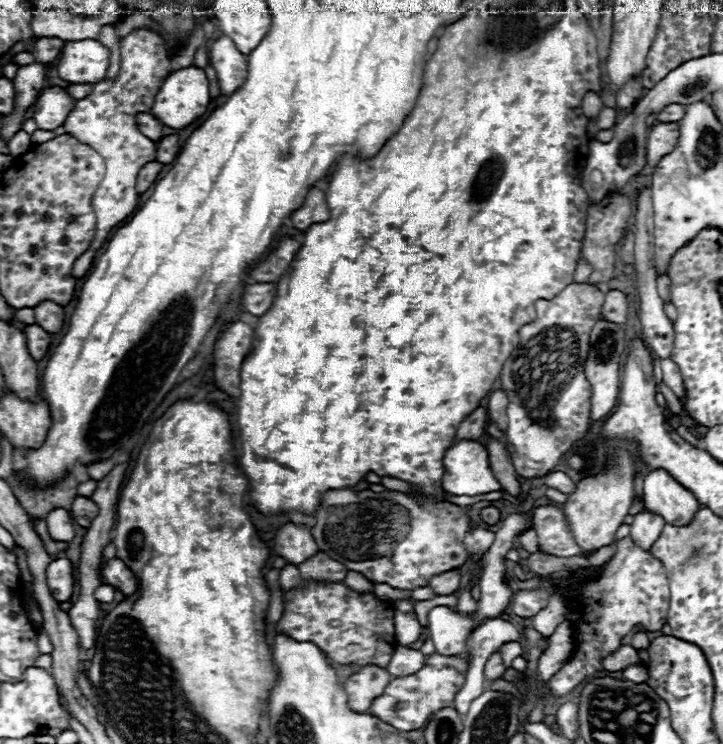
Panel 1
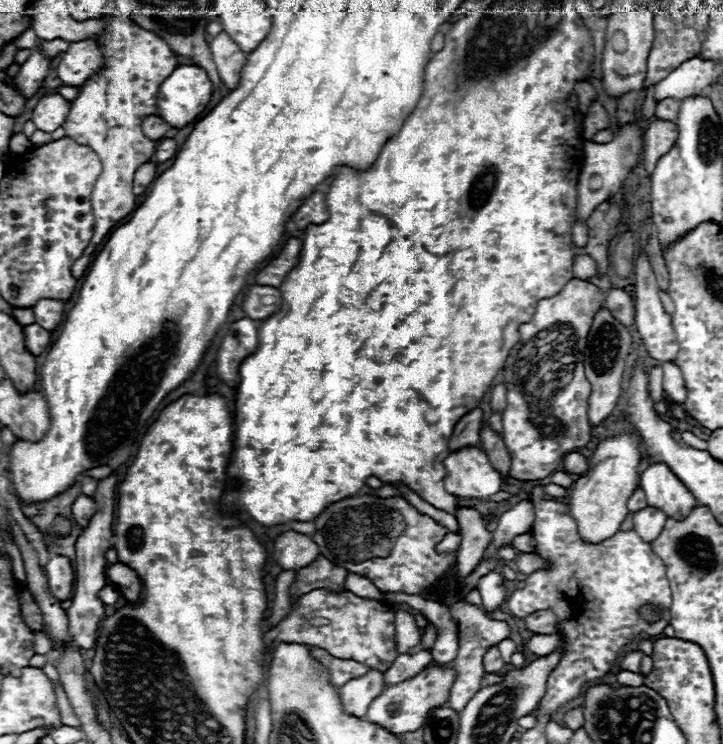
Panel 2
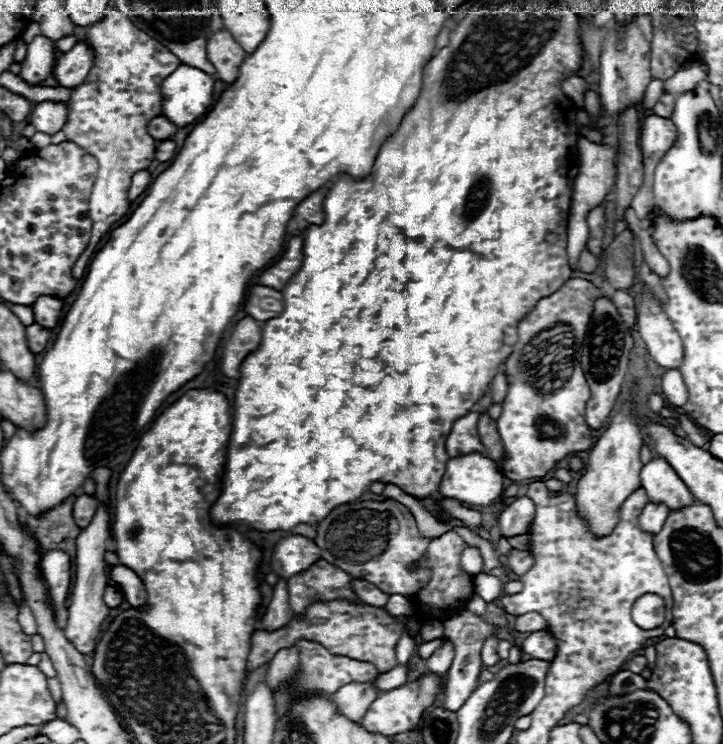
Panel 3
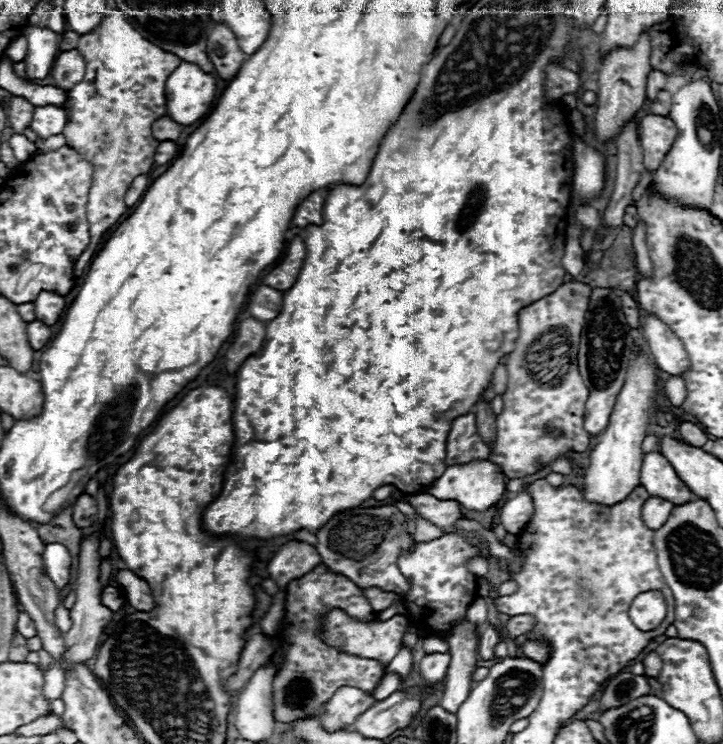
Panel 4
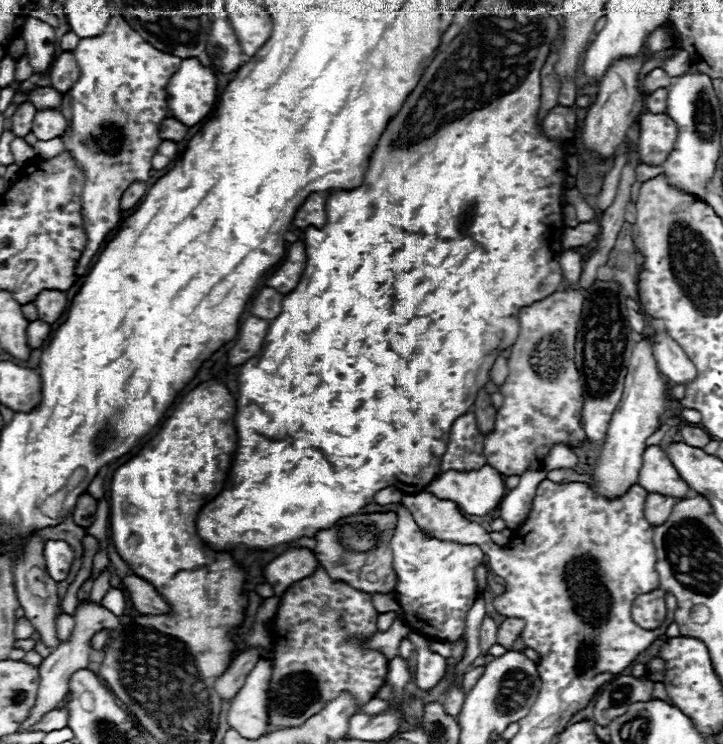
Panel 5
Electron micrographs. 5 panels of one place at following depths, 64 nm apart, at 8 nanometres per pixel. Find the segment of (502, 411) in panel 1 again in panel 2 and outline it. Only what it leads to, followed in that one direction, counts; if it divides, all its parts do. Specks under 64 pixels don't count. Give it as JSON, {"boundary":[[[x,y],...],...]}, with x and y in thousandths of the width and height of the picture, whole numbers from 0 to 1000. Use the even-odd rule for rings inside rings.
{"boundary":[[[689,513],[689,516],[680,522],[678,543],[680,543],[680,551],[689,551],[689,554],[694,554],[694,551],[700,548],[700,519],[697,519],[694,513]]]}

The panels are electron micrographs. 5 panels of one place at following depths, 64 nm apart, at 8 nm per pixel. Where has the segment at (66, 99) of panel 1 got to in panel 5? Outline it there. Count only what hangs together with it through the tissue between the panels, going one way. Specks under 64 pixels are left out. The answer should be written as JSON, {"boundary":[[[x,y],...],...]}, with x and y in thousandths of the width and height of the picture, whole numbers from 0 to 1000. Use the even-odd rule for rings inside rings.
{"boundary":[[[53,148],[53,156],[47,159],[47,177],[44,177],[53,188],[83,185],[89,175],[91,175],[91,159],[86,156],[83,148],[69,148],[69,151]]]}

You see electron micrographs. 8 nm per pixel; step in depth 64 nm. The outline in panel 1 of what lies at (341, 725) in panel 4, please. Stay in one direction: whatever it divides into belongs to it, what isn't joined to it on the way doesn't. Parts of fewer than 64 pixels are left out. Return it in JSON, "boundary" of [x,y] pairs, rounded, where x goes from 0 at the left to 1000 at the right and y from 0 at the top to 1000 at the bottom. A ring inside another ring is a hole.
{"boundary":[[[517,892],[501,895],[498,903],[473,917],[481,935],[481,952],[503,960],[512,952],[515,941],[531,930],[534,919],[539,919],[539,906],[534,898]]]}

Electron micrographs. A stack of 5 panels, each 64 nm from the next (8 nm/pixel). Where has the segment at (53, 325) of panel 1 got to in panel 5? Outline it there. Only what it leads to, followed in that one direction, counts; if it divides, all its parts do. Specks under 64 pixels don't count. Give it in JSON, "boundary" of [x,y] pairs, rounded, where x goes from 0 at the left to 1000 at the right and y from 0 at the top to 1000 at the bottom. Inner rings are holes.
{"boundary":[[[58,390],[50,398],[47,409],[53,414],[53,427],[72,435],[89,422],[94,411],[94,401],[91,401],[91,392],[83,392],[83,390]]]}

